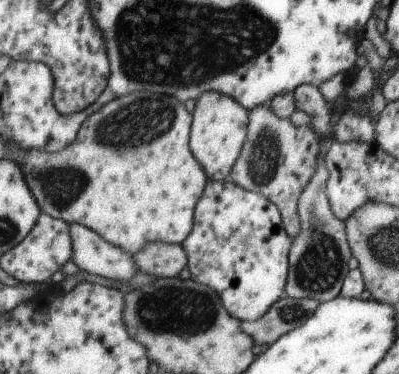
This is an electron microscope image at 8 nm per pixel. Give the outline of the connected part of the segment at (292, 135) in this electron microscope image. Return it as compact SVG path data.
M268 104L247 110L247 140L231 172L229 180L245 190L259 192L280 210L286 233L293 239L301 232L298 204L301 192L315 174L321 137L311 125L295 127L290 118L279 118Z

